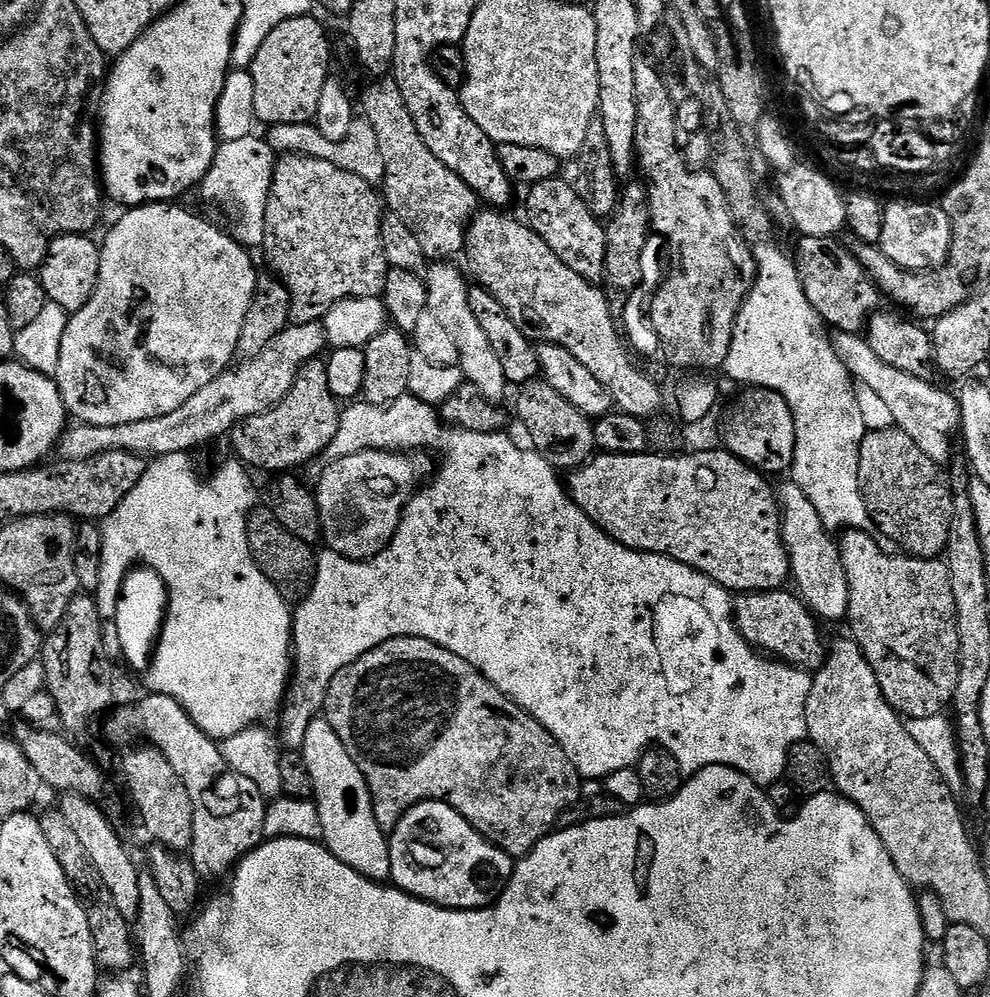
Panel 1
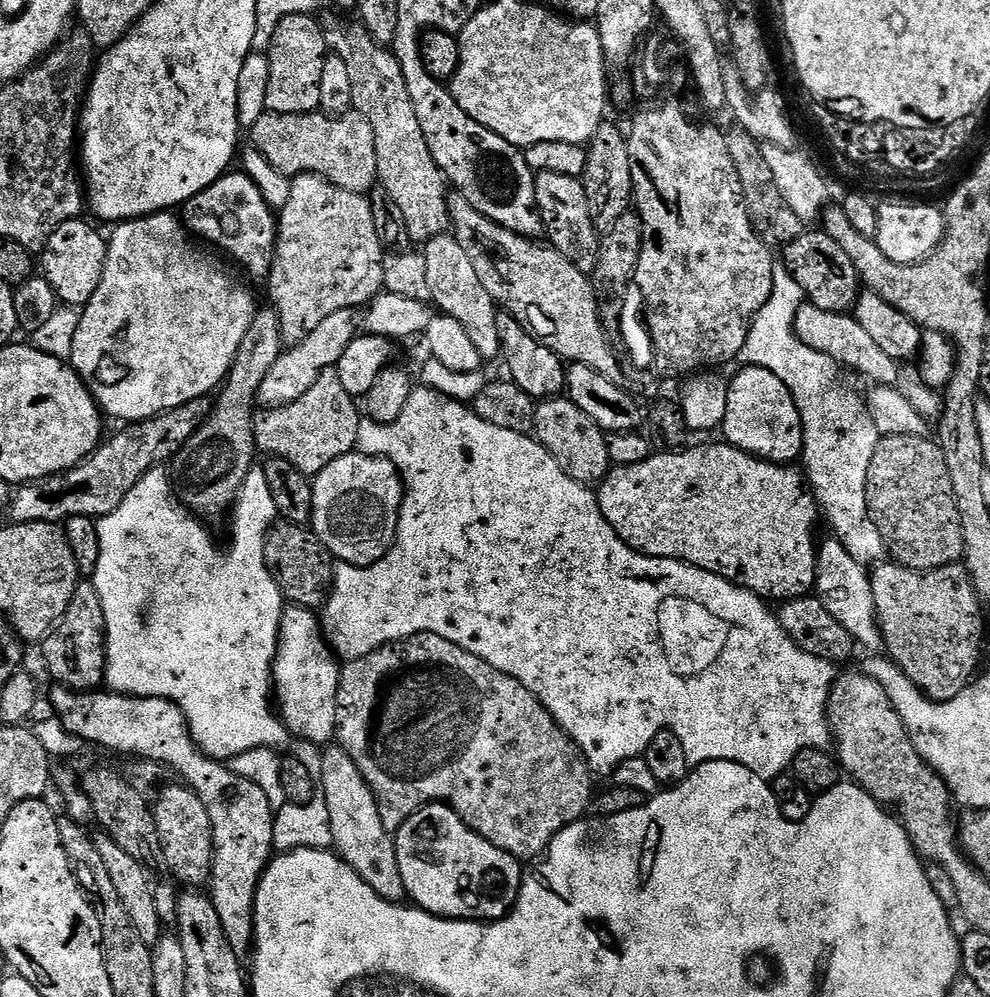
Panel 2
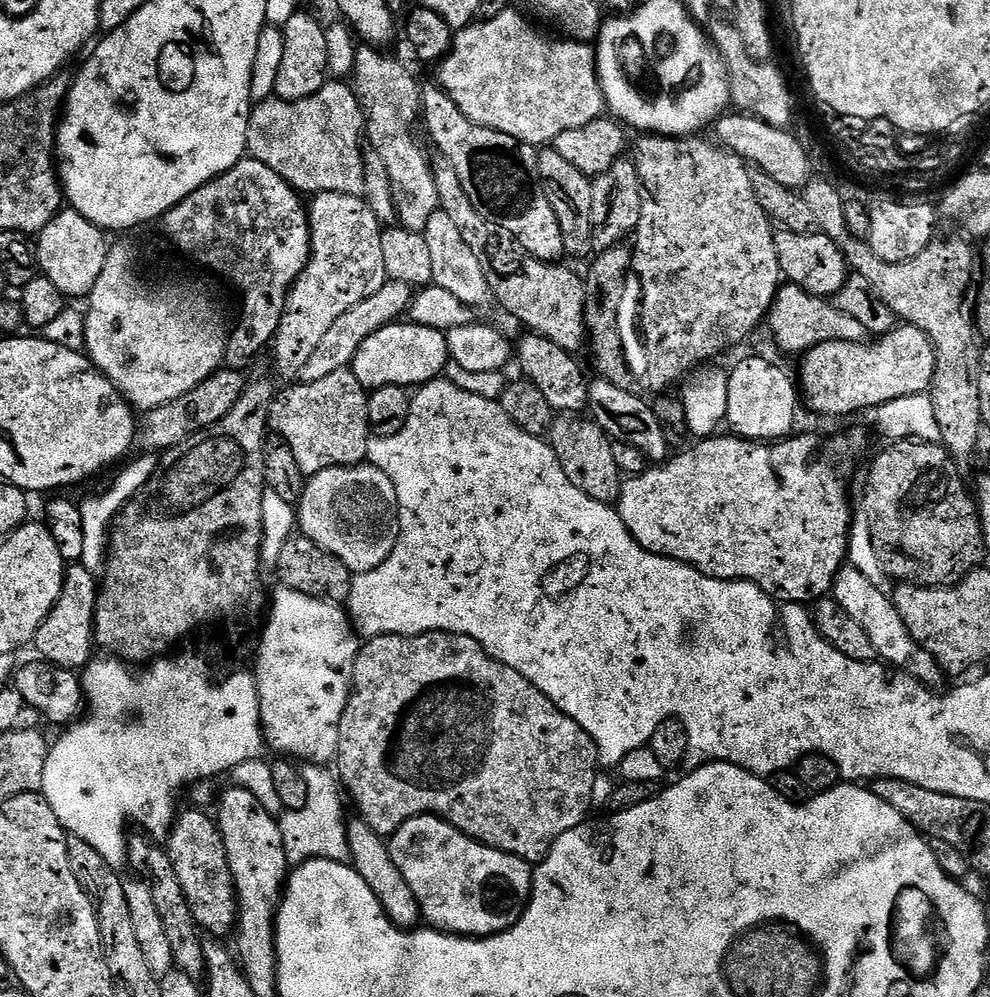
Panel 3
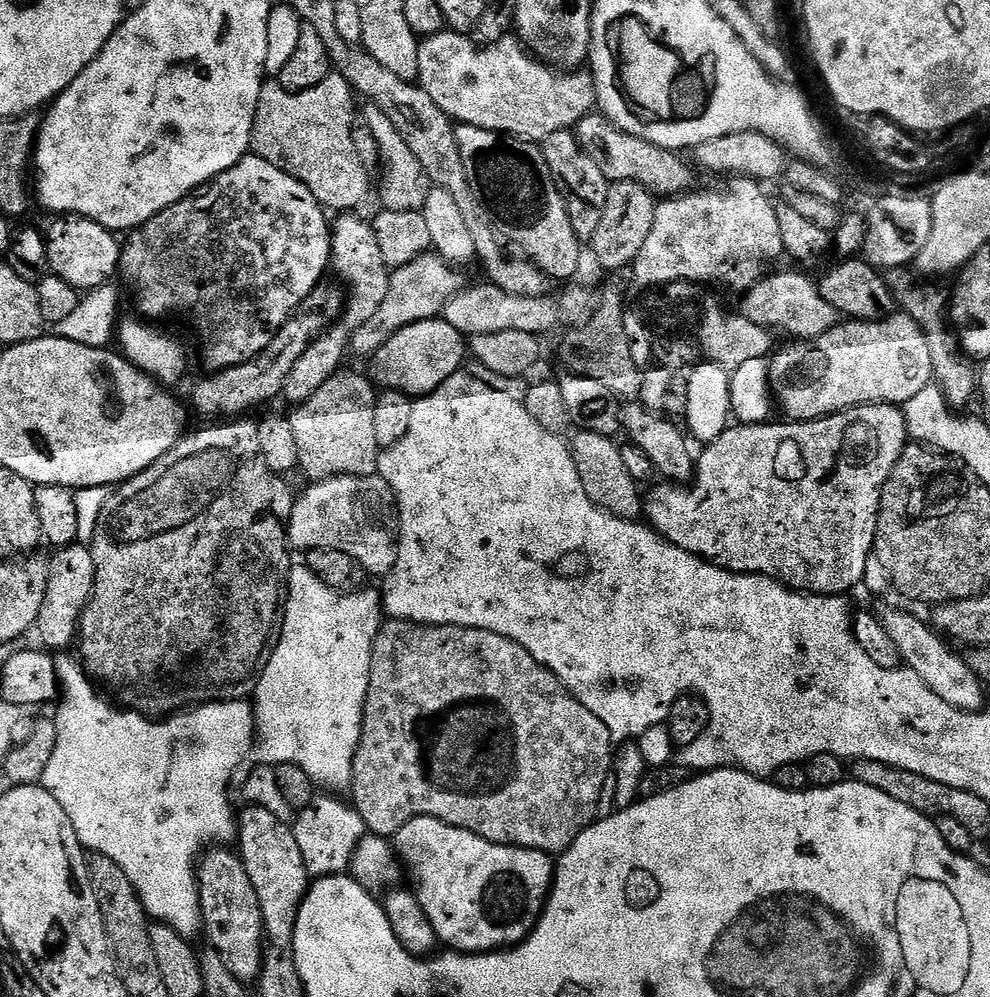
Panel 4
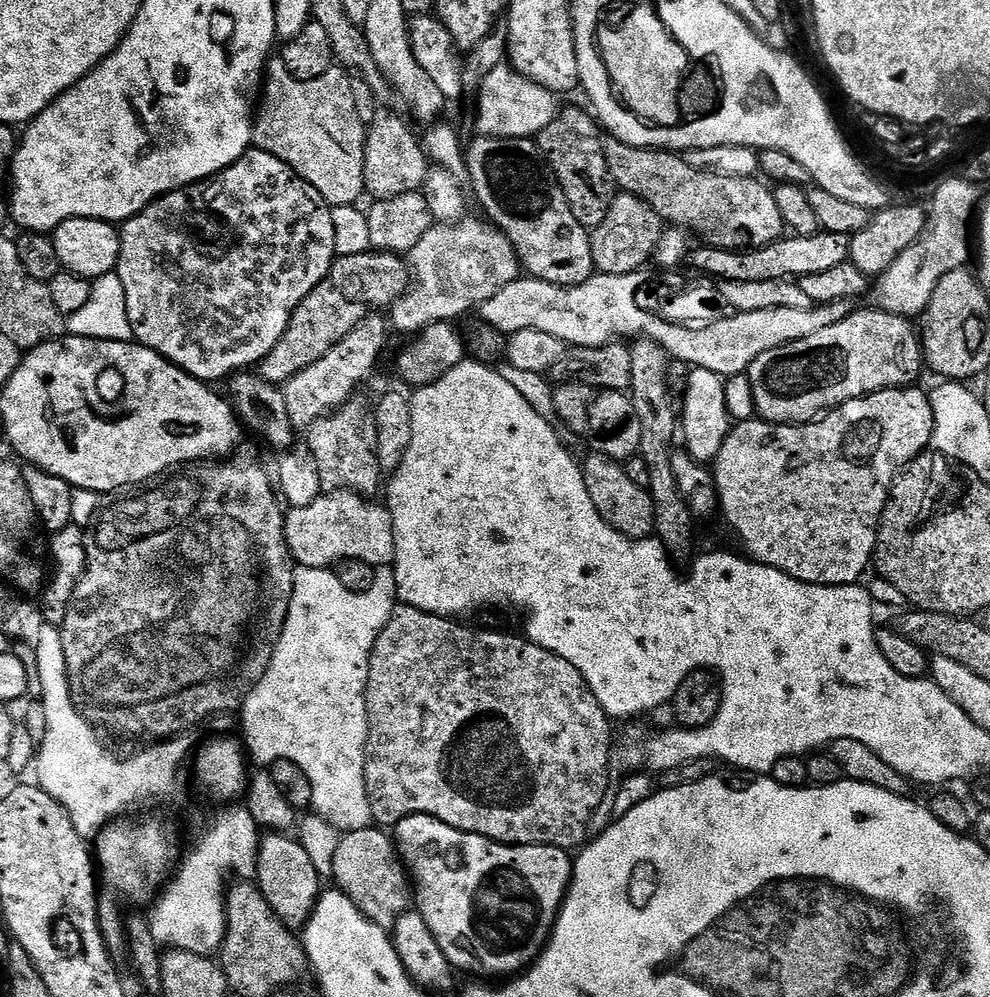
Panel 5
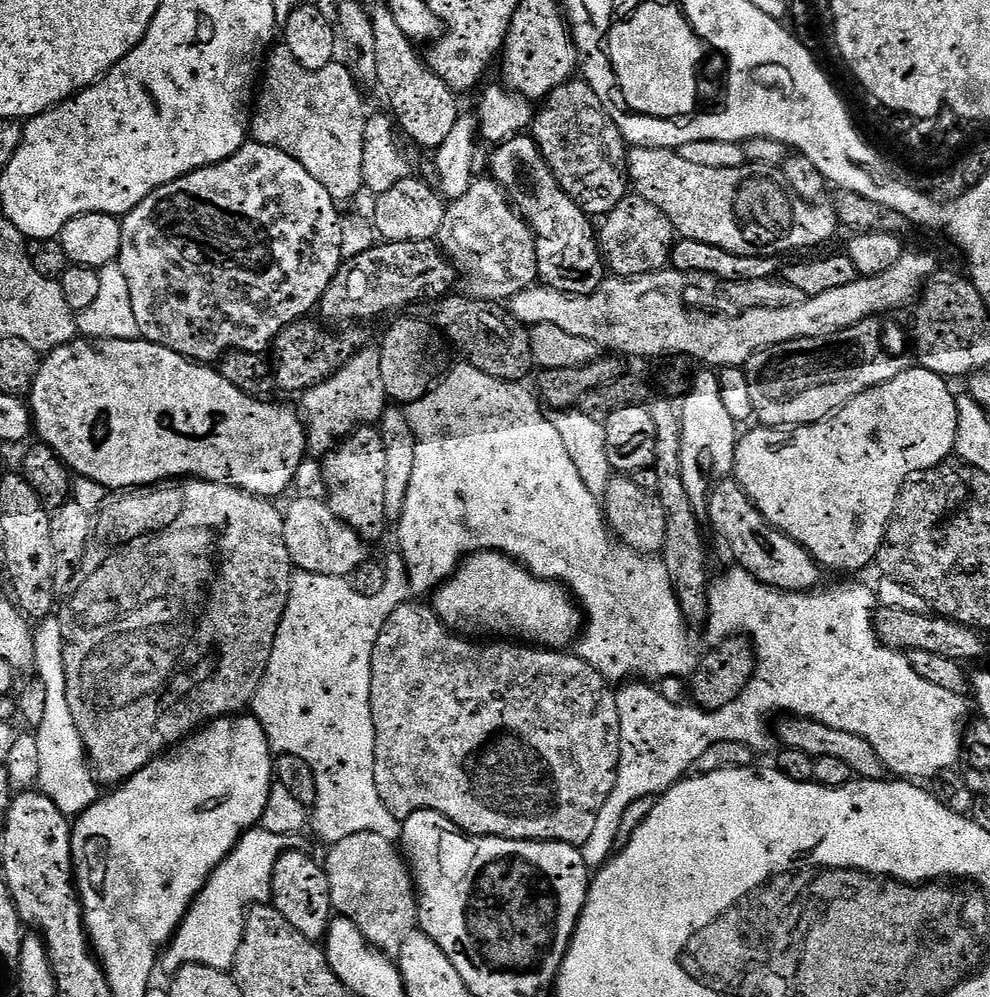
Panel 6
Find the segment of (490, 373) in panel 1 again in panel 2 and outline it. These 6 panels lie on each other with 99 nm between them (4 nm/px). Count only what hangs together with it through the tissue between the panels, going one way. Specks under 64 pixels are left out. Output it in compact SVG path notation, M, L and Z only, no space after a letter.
M445 234L435 236L423 245L422 254L426 258L426 286L431 303L443 315L462 322L466 334L470 336L470 342L478 346L481 358L485 361L497 359L500 356L500 339L496 325L498 308L486 286L482 286L478 273L474 271L474 266L466 255L466 250L462 250L455 235Z

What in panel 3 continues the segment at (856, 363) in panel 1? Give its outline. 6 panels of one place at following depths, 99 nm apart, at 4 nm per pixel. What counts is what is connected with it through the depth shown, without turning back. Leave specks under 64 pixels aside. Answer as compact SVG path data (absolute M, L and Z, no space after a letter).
M785 283L776 294L776 300L766 317L766 328L772 331L776 344L784 352L803 354L824 342L858 342L869 339L866 326L861 326L855 318L842 314L833 306L831 299L815 296L802 290L796 284Z

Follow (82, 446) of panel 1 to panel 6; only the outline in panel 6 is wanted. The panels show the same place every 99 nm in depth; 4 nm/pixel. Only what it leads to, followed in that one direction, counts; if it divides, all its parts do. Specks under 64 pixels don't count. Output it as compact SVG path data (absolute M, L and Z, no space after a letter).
M492 178L473 179L470 190L445 207L438 243L457 269L465 268L476 279L466 289L473 300L507 302L537 283L536 237Z

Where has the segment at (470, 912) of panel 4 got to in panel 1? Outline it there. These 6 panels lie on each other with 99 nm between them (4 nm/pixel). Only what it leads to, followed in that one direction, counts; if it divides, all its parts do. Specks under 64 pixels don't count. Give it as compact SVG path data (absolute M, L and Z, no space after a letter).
M441 800L415 804L388 836L388 849L395 887L426 904L453 912L492 907L510 882L514 867L513 857L495 848L458 810Z

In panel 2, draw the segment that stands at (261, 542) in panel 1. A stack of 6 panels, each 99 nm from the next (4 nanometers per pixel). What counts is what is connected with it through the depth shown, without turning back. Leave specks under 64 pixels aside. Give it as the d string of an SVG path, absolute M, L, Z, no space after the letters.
M288 521L274 524L265 536L264 561L289 605L313 610L323 605L333 584L334 560L309 527Z

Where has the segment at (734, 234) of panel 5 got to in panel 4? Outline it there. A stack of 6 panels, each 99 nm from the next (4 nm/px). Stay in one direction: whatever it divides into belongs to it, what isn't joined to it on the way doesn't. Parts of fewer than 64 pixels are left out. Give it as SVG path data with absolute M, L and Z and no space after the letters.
M589 114L577 122L575 129L576 140L585 156L594 158L598 170L609 182L629 180L641 184L646 191L657 198L679 196L691 189L693 169L679 160L677 153L670 148L654 146L637 136L631 136L608 123L602 114Z

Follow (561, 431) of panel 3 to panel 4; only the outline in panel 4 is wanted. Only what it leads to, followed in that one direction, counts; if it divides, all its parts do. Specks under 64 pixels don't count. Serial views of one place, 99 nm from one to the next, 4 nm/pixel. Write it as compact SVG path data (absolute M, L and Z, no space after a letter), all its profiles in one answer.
M583 430L577 431L575 434L577 436L570 440L572 457L574 458L574 466L578 470L578 478L582 478L582 490L586 490L590 502L594 502L601 510L609 512L619 520L639 521L642 516L642 492L636 480L630 478L630 474L626 474L626 465L622 463L622 454L620 453L621 445L615 444L617 441L611 436L602 436Z

